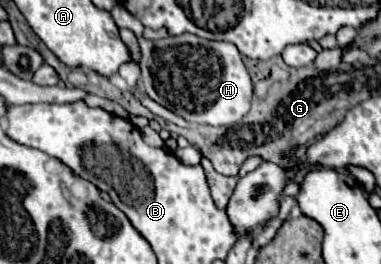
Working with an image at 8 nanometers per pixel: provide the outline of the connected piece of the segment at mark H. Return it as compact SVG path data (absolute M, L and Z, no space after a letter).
M194 34L168 36L158 42L142 36L140 68L146 94L188 122L220 126L220 120L240 120L250 106L252 82L238 48L230 42L204 40Z

